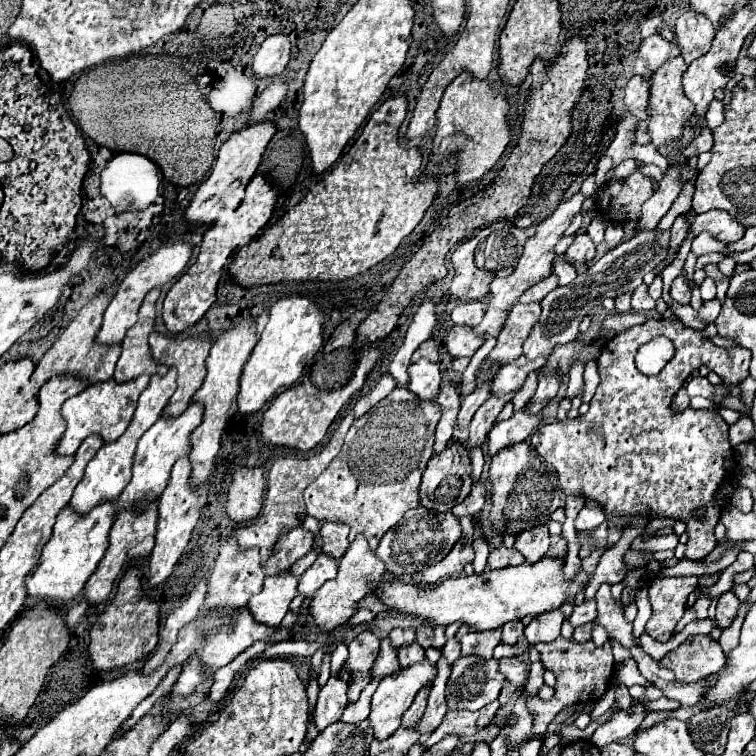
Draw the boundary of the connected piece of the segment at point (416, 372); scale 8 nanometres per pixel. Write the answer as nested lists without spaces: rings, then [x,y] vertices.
[[[420,359],[408,367],[410,383],[408,389],[414,391],[420,399],[434,399],[440,391],[440,367],[428,359]]]

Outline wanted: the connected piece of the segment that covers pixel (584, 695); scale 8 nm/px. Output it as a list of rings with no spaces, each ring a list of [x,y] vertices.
[[[564,637],[554,639],[552,643],[538,643],[536,649],[542,655],[542,665],[556,675],[556,693],[550,701],[542,701],[538,696],[528,701],[528,709],[532,715],[536,715],[532,733],[536,737],[546,733],[546,725],[568,705],[594,705],[598,703],[604,693],[608,691],[610,679],[614,675],[614,659],[612,659],[612,645],[606,641],[602,647],[596,647],[594,641],[576,643],[566,641]]]

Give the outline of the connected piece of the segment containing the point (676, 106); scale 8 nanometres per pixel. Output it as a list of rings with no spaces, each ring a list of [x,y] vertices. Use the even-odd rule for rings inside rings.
[[[678,55],[676,59],[670,59],[664,63],[664,67],[656,69],[650,79],[650,99],[648,99],[648,133],[652,137],[652,143],[656,147],[664,143],[672,143],[674,139],[680,139],[682,125],[686,123],[688,115],[692,113],[692,103],[682,93],[682,75],[686,71],[686,63]]]

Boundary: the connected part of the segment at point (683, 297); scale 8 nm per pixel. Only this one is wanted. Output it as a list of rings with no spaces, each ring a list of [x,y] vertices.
[[[676,277],[672,281],[672,287],[670,287],[670,295],[674,301],[682,303],[682,305],[688,305],[690,303],[690,287],[688,283],[682,279],[682,277]]]

